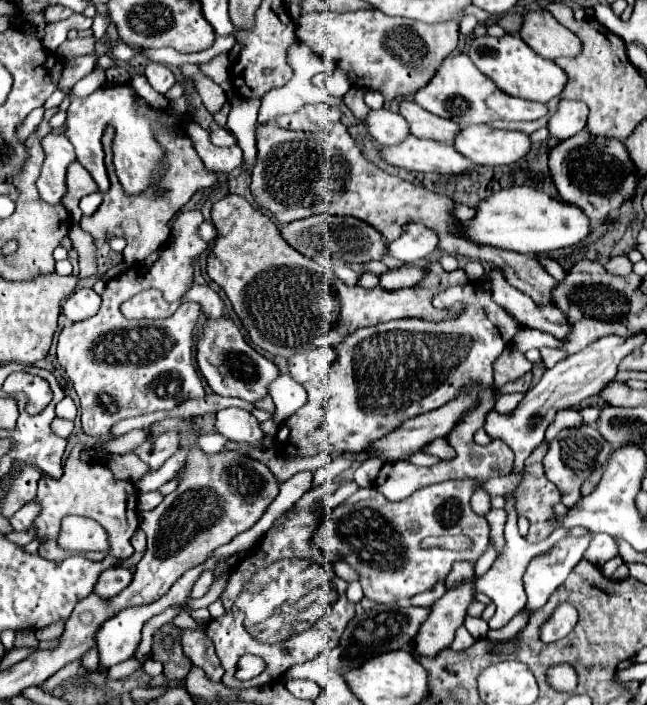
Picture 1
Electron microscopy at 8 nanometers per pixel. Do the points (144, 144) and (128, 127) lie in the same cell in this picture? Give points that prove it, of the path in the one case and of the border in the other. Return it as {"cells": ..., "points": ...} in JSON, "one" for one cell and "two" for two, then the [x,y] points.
{"cells":"one","points":[[140,133]]}

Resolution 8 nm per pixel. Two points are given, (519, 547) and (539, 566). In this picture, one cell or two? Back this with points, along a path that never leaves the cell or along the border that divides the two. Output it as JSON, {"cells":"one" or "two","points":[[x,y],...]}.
{"cells":"two","points":[[523,611],[527,601],[527,595],[523,586],[523,576],[530,561],[539,554],[549,551],[558,541],[569,536]]}

